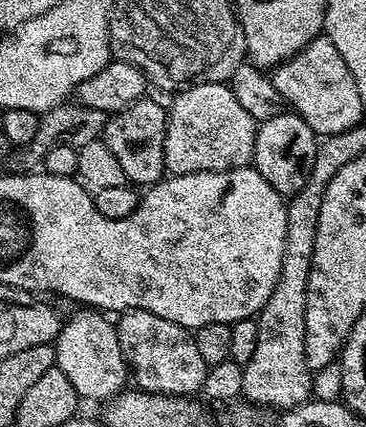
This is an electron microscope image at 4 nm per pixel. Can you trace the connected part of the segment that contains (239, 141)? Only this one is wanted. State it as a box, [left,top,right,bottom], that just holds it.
[164,83,258,176]

